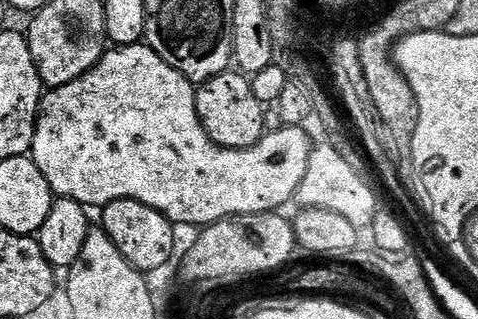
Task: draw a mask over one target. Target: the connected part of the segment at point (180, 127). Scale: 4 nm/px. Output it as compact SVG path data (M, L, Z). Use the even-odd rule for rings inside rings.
M144 42L136 43L130 47L117 47L106 50L105 55L91 68L83 77L71 81L62 87L54 87L41 100L41 114L37 117L37 132L33 138L33 150L31 157L39 165L39 169L47 177L49 188L53 190L54 196L63 199L74 199L86 209L104 209L111 201L120 199L134 199L143 205L147 205L156 211L162 211L168 217L169 222L174 225L186 223L193 227L196 223L208 225L217 223L220 219L227 219L230 215L261 215L265 211L276 212L281 206L298 194L300 183L307 174L308 159L312 155L315 146L314 140L309 140L304 126L283 127L278 131L270 131L260 139L253 147L247 149L231 149L221 147L203 129L203 125L197 116L197 92L194 84L179 69L167 65L155 49L151 49Z

